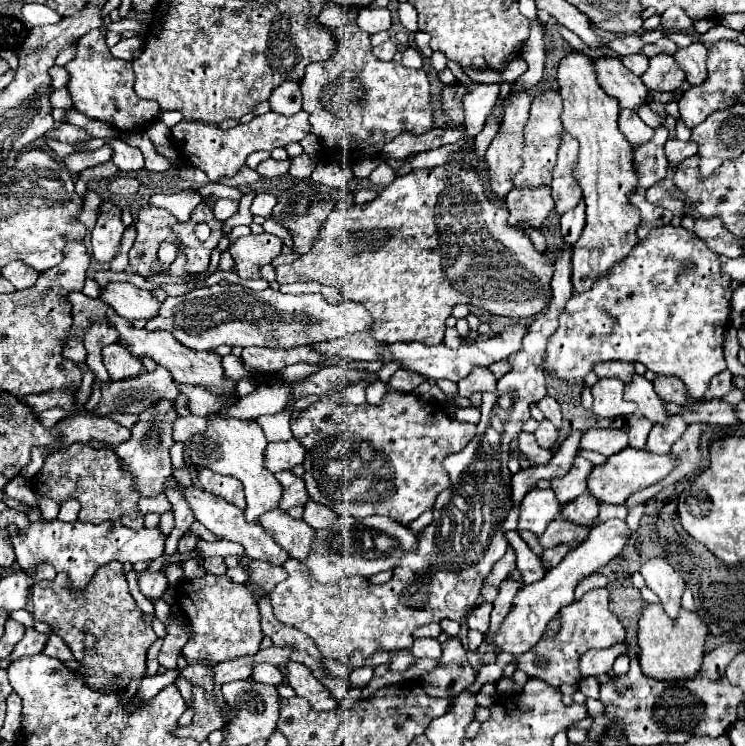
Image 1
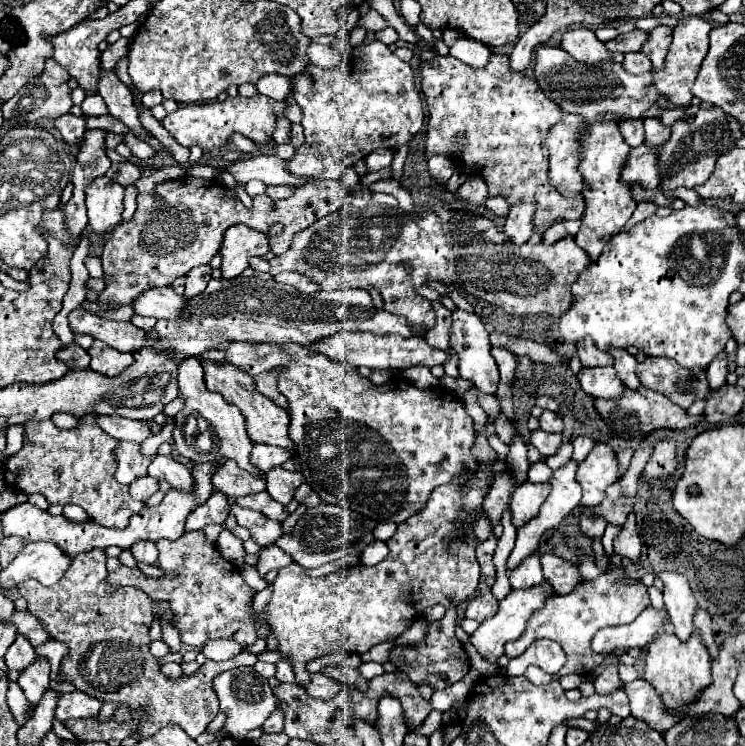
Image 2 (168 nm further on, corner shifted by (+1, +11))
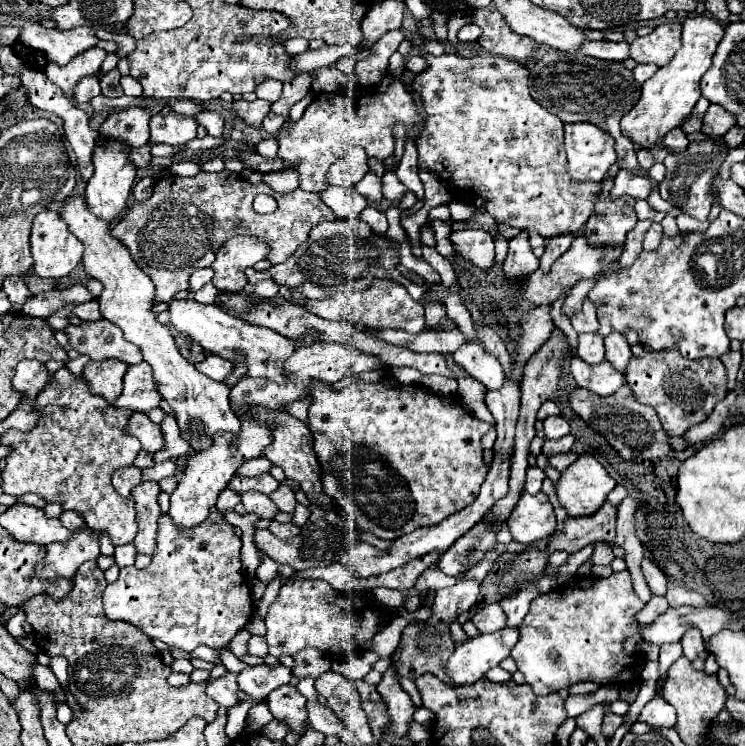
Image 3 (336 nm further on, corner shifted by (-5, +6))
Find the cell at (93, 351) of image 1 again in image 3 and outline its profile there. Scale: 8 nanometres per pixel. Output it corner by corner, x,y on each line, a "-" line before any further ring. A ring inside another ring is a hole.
224,169
220,173
202,171
194,177
170,175
170,177
156,179
152,197
144,203
132,203
128,213
122,217
122,221
118,221
112,227
110,233
112,233
112,237
116,237
120,243
124,243
128,247
136,265
154,281
154,285
156,285
154,303
162,303
162,301
168,303
174,299
176,293
188,289
188,279
196,269
212,265
220,245
224,245
226,239
230,239
234,235
246,235
246,233
256,235
258,239
264,239
270,245
268,261
272,265
276,265
276,263
284,263
298,249
298,245
306,241
312,227
316,227
322,221
336,221
336,219
338,219
338,215
322,201
322,197
318,193
308,193
308,191
296,189
294,193
280,195
280,193
274,193
266,183
252,185
252,183
244,181
240,175
-
258,193
272,195
278,201
278,209
270,215
256,213
252,209
252,201

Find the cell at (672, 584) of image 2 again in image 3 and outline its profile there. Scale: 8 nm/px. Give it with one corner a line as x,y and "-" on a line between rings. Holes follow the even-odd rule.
688,627
688,631
684,633
680,643
684,649
684,657
688,657
690,661
694,661
696,657
700,657
704,653
704,639
696,627

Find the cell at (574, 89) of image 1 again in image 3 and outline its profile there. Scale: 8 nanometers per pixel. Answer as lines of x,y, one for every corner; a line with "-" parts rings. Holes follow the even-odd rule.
602,179
602,191
596,197
592,217
584,227
584,235
592,247
618,247
626,241
626,233
634,229
638,217
632,197
610,197
612,179

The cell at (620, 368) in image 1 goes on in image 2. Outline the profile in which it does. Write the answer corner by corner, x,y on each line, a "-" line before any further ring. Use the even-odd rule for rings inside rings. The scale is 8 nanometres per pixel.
592,340
578,342
578,356
580,356
584,366
608,366
608,364
612,364
612,358
606,352
598,350

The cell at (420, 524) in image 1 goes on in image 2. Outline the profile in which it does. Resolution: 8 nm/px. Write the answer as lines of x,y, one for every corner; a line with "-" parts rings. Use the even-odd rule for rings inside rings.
379,522
374,529
374,536
378,540
386,541
393,536
396,528
397,524
393,522

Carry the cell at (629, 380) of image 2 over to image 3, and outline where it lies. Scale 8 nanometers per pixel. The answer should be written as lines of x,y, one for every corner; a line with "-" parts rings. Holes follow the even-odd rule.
612,331
604,339
604,347
606,347
606,359
612,363
612,367
616,371
620,371
622,375
626,375
628,361
632,359
632,351
630,351
630,345
628,345
626,337
622,333

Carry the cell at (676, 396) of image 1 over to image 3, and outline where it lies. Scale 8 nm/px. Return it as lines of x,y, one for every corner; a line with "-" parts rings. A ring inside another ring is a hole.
644,351
642,357
632,357
626,373
626,383
632,387
640,403
652,405
670,437
684,435
692,425
702,423
718,401
726,397
726,373
718,359
706,357
700,361
684,359
676,351
652,353

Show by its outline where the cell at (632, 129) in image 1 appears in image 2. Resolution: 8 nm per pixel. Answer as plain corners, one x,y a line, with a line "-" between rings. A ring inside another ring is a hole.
624,120
620,124
620,132
626,140
628,146
638,146
644,142
644,128
642,128
642,120

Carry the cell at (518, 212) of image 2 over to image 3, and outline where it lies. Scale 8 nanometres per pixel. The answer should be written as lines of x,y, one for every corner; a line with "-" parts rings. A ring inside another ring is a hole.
518,233
510,239
508,257
504,261
504,273
510,279
524,277
532,273
538,267
538,257
532,253
532,247
528,243
528,233

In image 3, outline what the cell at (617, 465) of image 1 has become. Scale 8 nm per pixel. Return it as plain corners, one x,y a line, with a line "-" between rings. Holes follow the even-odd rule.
584,453
562,473
556,495
570,517
586,517
600,509
614,485
602,463
592,453

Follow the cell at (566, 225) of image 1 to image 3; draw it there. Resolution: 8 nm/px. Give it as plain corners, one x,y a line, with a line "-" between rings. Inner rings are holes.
574,235
552,237
552,239
548,241
548,245
546,245
544,255
540,257
540,269
542,269
544,273
548,273
548,271
550,271
550,265
552,265
564,251
568,251
568,247
572,245
572,241
574,241

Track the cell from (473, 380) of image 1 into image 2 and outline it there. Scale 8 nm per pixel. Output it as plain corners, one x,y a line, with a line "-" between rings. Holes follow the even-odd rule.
460,308
452,312
452,334
450,334
450,348
458,354
458,370
460,376
466,380
472,380
478,390
486,394
496,394
498,388
498,366
496,360
490,354
490,338
484,330
482,320
476,314
468,314

